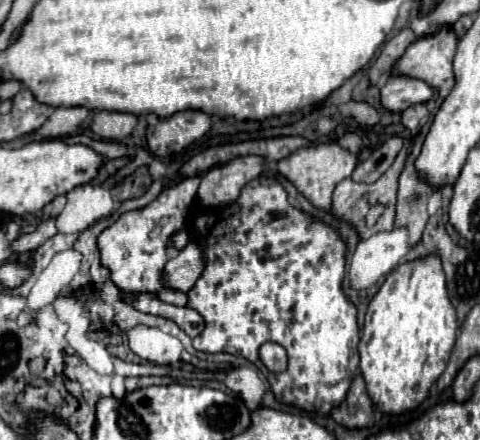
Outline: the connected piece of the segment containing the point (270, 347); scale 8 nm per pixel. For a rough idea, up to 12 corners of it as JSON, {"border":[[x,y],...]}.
{"border":[[265,343],[259,355],[269,371],[279,371],[279,345]]}

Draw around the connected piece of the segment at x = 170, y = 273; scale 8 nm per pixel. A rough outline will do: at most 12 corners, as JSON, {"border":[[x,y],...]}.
{"border":[[189,243],[167,261],[165,285],[187,293],[205,261],[201,247]]}

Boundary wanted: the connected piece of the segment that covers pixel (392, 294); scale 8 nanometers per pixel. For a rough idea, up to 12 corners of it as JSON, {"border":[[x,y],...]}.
{"border":[[437,253],[389,273],[359,367],[383,413],[445,371],[457,313]]}

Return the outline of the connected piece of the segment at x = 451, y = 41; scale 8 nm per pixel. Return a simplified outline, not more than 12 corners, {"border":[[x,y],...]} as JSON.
{"border":[[443,25],[419,37],[393,73],[433,89],[455,85],[457,35]]}

